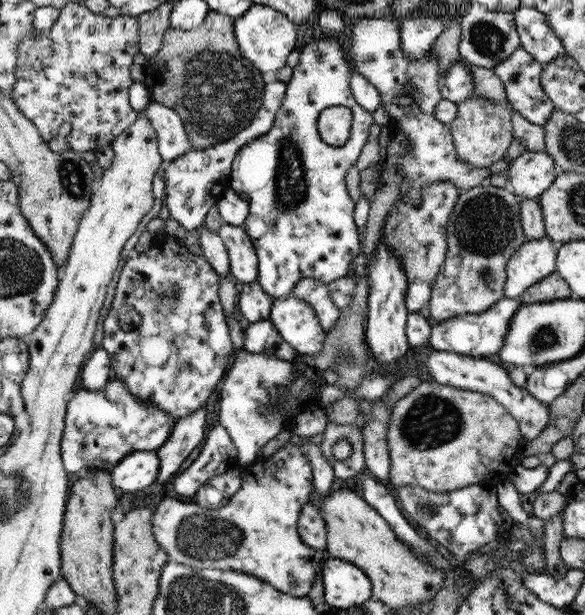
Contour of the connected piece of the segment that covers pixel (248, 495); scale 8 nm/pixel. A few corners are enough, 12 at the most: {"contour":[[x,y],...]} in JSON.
{"contour":[[301,447],[238,469],[225,507],[165,497],[170,561],[308,596],[328,558],[298,532]]}

